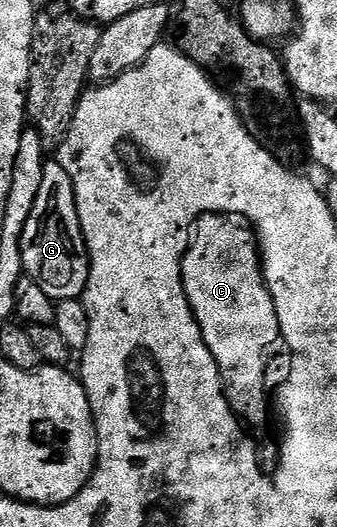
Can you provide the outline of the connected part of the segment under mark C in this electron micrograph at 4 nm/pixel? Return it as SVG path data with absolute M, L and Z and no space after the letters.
M206 213L195 223L191 244L187 247L187 254L183 257L183 286L186 297L189 299L191 310L197 319L198 326L201 327L202 338L205 339L206 346L209 347L210 354L213 355L214 362L218 365L218 374L221 375L223 394L230 409L234 411L236 417L250 428L261 426L267 419L267 397L265 395L265 353L267 349L278 344L281 334L279 331L279 320L277 319L276 305L272 302L272 295L268 291L262 269L261 250L257 244L257 238L250 228L242 220L225 213Z

